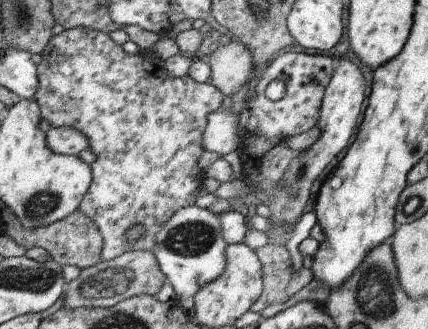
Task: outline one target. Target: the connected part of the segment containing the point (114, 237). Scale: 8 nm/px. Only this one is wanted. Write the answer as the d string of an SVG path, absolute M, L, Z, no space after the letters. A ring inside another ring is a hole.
M76 27L76 29L63 30L59 35L50 37L46 47L40 54L41 60L36 67L36 74L38 77L38 89L34 93L33 101L38 105L40 118L50 128L58 128L59 126L72 127L77 131L80 131L86 139L88 139L88 150L94 153L94 162L89 165L91 181L86 194L80 201L80 206L77 211L82 211L94 226L97 227L102 237L102 250L100 253L100 260L109 261L122 253L131 250L150 250L152 243L154 243L154 233L158 231L158 227L162 223L166 223L170 219L170 215L174 211L178 211L182 207L188 205L195 205L196 197L202 195L203 189L201 184L203 183L202 169L198 167L198 157L202 155L202 151L205 151L202 147L202 131L206 127L206 119L212 112L217 112L219 108L225 104L225 98L222 93L213 87L210 81L207 82L194 82L190 77L184 75L174 79L174 77L168 77L166 71L164 71L163 61L155 56L148 56L146 53L138 53L137 55L128 55L122 50L120 45L116 45L110 35L106 33L100 33L96 29L86 29L86 27ZM141 225L143 227L140 236L135 240L129 240L125 237L125 232L132 228L132 226Z

